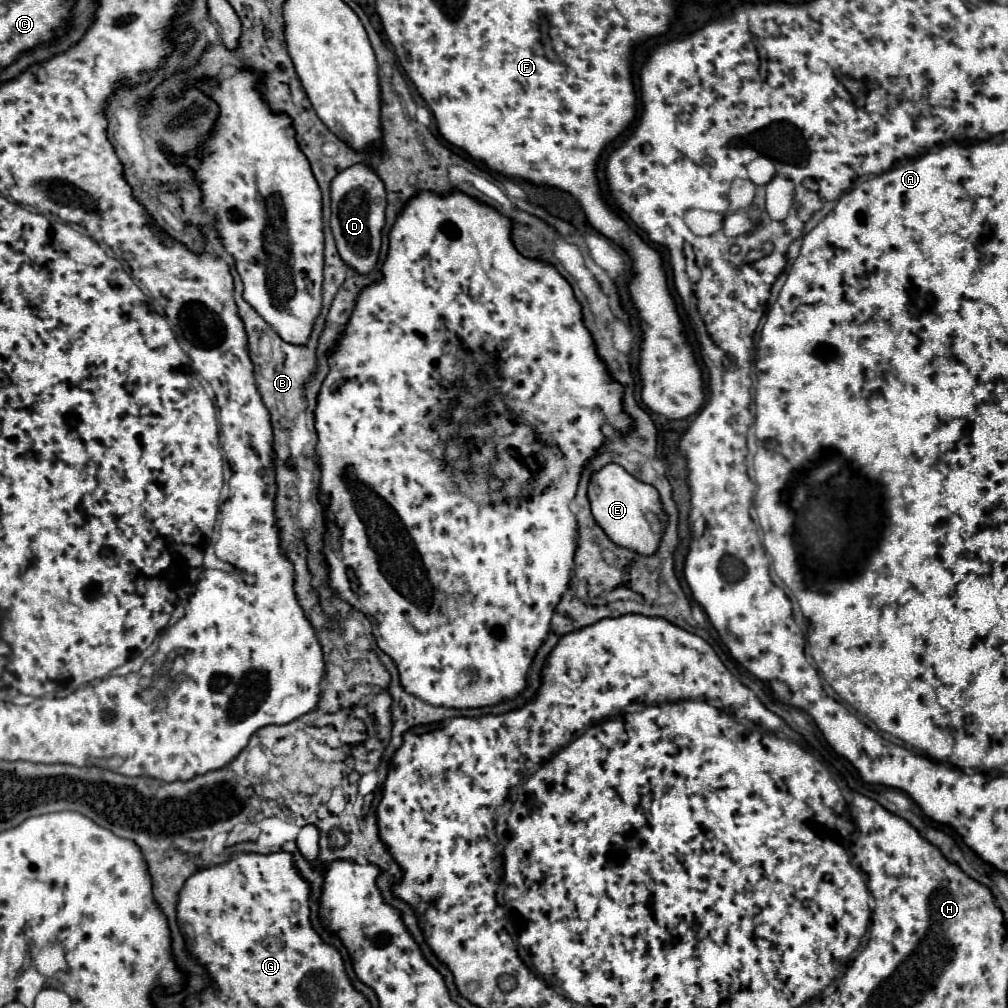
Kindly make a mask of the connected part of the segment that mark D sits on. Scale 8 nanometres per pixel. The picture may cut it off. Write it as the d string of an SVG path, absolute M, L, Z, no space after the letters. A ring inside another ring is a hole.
M354 164L346 168L332 182L332 218L330 228L336 240L336 248L344 264L348 264L358 274L370 274L380 256L382 248L382 228L386 224L386 190L382 180L362 164Z

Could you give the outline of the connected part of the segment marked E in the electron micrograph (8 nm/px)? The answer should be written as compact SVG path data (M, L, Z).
M610 462L590 476L588 500L594 520L614 544L638 554L654 554L658 538L662 538L662 530L666 528L666 518L662 518L662 506L658 506L658 490L654 490L654 486L636 480L620 464Z

